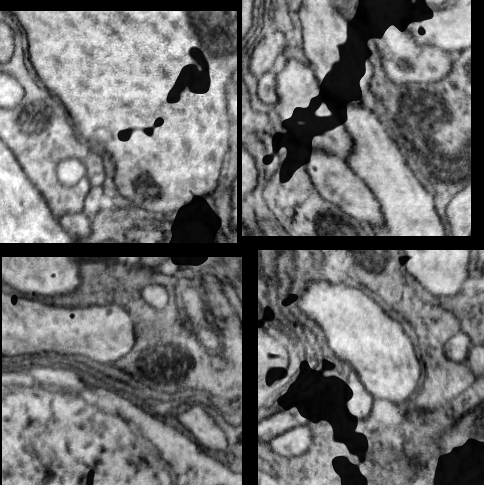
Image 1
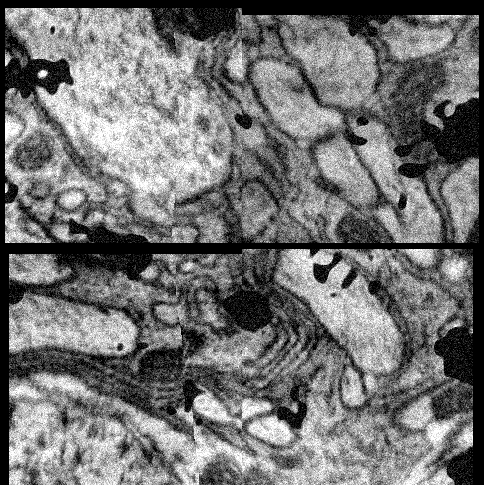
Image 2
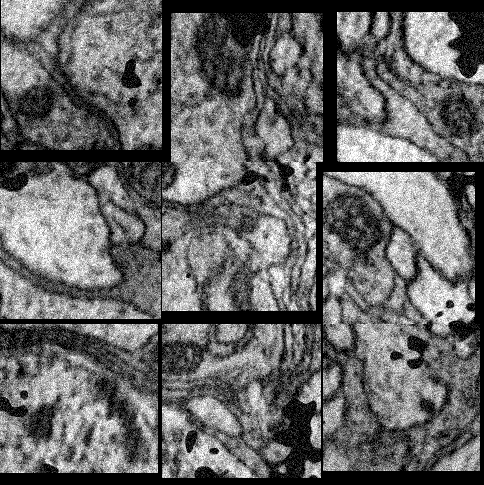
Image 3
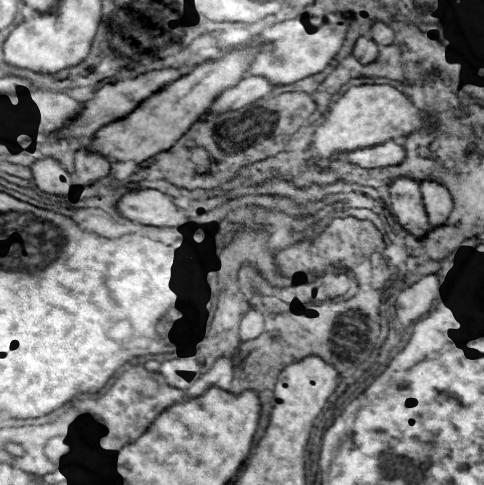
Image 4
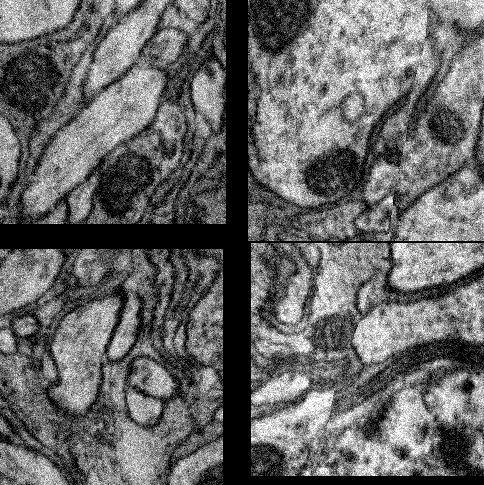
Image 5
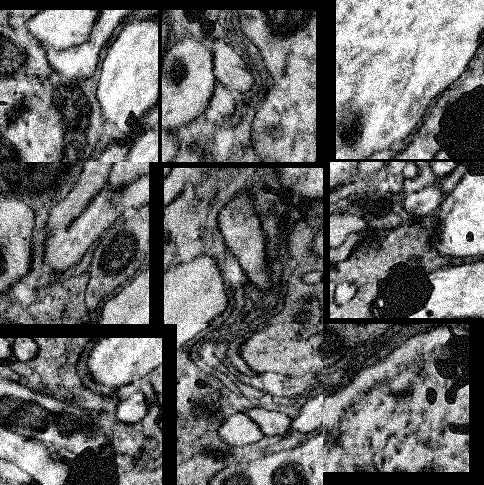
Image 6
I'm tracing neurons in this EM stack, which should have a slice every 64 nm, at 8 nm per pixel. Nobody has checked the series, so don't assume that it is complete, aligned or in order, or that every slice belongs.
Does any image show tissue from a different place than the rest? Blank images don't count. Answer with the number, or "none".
none

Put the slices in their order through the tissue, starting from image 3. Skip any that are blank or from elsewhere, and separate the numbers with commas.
3, 5, 4, 1, 2, 6

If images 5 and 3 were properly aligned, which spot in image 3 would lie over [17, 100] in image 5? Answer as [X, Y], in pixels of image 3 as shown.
[473, 136]

